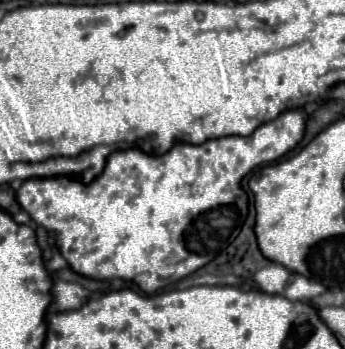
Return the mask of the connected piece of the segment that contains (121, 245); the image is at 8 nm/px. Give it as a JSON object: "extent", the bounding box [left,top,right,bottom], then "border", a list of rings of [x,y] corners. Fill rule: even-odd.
{"extent":[16,112,304,294],"border":[[[282,112],[276,120],[258,126],[250,136],[226,136],[192,146],[178,142],[162,156],[144,154],[138,148],[114,152],[104,172],[90,184],[82,186],[78,178],[34,178],[26,180],[16,192],[16,200],[30,218],[54,234],[58,252],[66,258],[76,274],[94,280],[136,280],[138,288],[152,294],[208,264],[224,250],[240,232],[242,218],[248,210],[248,196],[240,188],[240,180],[256,166],[274,162],[290,152],[304,134],[302,112]]]}

